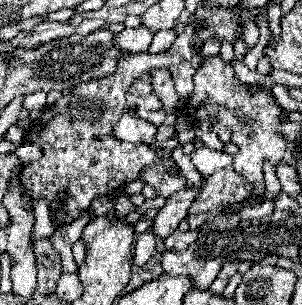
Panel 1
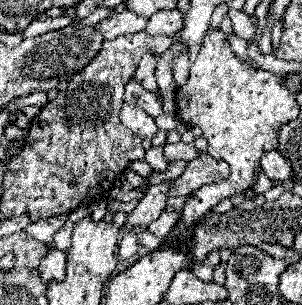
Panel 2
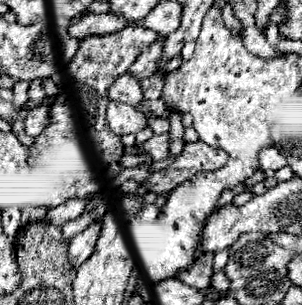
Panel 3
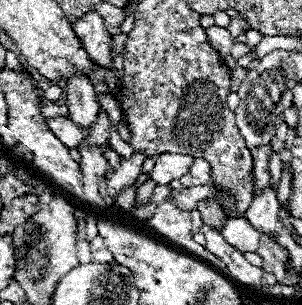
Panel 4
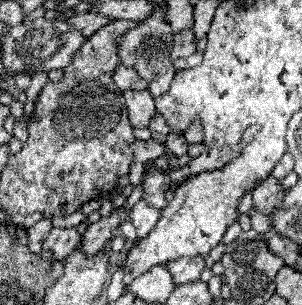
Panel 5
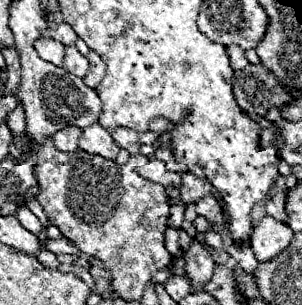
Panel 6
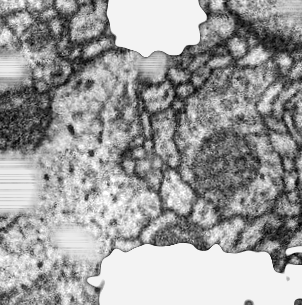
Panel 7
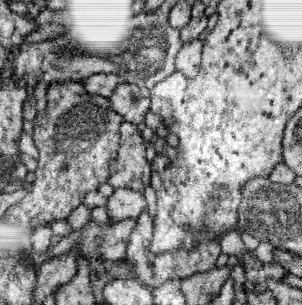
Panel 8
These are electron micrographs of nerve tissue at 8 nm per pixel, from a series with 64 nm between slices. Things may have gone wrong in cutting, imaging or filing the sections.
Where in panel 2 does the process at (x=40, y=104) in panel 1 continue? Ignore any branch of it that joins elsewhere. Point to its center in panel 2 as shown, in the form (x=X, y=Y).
(x=37, y=99)

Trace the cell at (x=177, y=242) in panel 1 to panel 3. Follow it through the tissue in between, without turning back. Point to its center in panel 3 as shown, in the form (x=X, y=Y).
(x=147, y=219)

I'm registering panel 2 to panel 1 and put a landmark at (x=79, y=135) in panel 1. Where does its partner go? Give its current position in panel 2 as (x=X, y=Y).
(x=86, y=125)

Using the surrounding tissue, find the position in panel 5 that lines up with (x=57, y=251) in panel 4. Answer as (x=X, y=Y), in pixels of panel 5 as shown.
(x=293, y=199)

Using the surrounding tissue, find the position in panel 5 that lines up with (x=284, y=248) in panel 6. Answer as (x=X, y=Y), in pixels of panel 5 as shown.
(x=149, y=303)

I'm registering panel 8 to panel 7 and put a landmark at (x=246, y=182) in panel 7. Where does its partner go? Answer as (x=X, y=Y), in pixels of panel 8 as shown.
(x=66, y=106)

